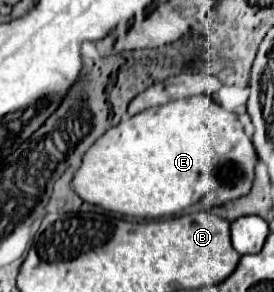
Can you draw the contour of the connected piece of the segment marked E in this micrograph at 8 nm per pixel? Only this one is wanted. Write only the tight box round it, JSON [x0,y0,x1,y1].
[72,96,254,218]

